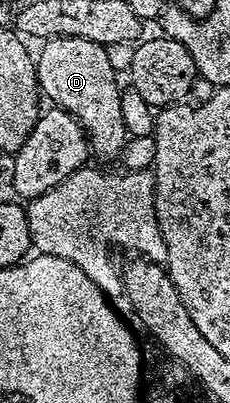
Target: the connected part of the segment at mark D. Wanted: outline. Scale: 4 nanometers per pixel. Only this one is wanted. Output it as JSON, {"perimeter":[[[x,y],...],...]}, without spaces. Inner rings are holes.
{"perimeter":[[[83,37],[46,39],[40,47],[41,52],[35,55],[40,94],[53,99],[49,101],[77,121],[94,156],[118,158],[125,150],[127,132],[119,110],[122,88],[117,87],[118,76],[111,69],[111,61],[107,61],[109,48]]]}

